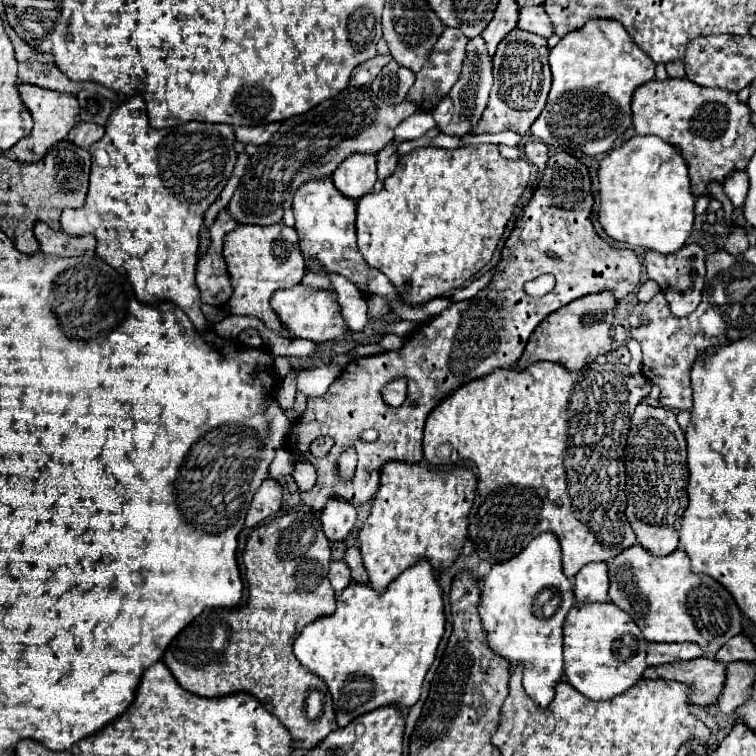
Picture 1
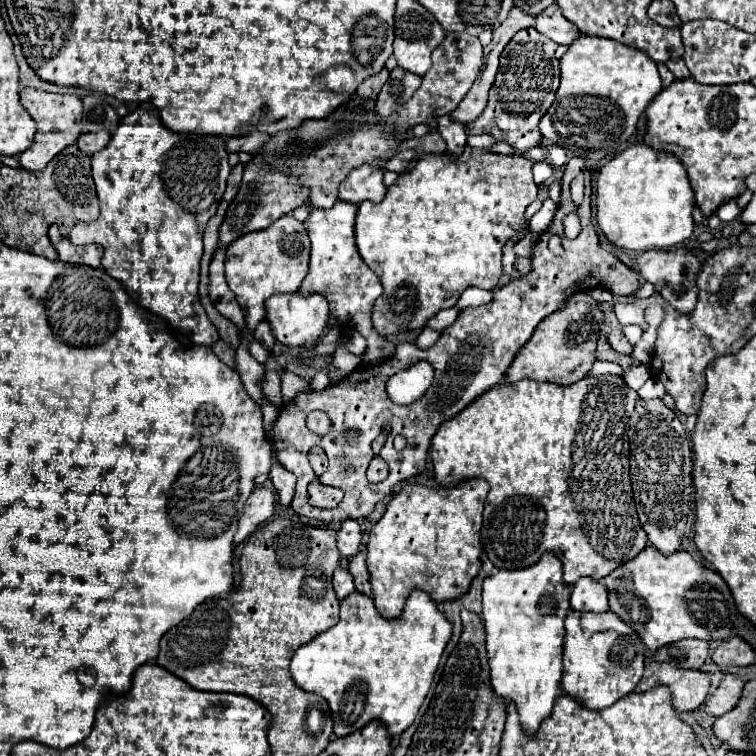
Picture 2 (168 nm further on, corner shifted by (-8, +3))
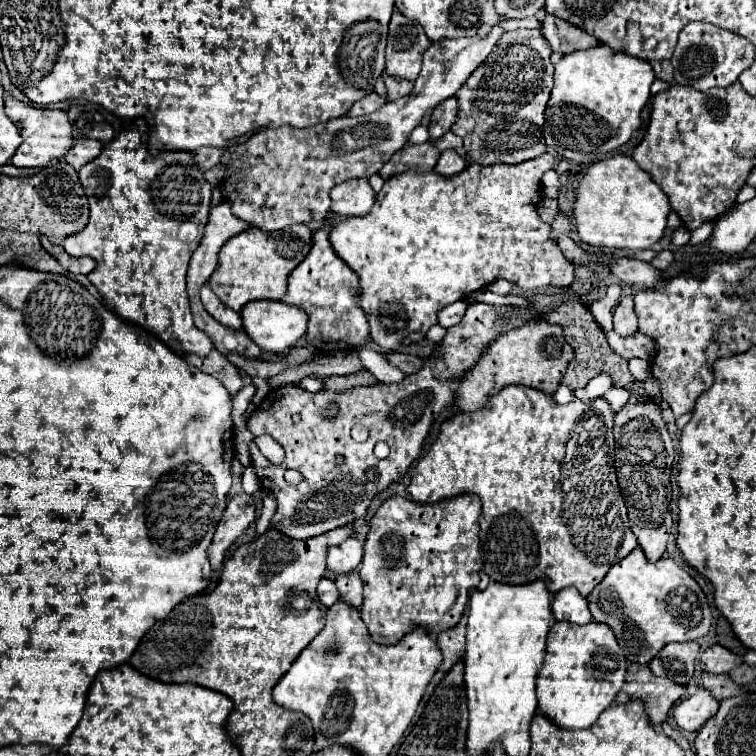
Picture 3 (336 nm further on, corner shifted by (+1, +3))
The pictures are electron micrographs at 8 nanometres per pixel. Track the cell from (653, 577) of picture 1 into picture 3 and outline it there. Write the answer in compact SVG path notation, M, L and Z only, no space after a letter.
M640 548L608 570L604 580L590 592L588 608L594 622L612 628L626 660L642 666L648 666L666 644L698 640L712 626L708 600L696 580L670 558L648 562Z

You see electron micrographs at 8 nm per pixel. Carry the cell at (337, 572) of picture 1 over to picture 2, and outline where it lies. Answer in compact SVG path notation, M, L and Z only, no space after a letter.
M337 568L337 570L335 570L335 576L333 576L333 586L335 586L335 592L337 592L337 598L339 598L339 600L343 600L345 596L349 596L349 594L355 590L353 576L349 574L349 570Z

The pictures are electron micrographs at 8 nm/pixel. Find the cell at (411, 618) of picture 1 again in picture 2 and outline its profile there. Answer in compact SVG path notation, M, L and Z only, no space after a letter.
M415 588L407 596L405 608L403 608L401 616L397 616L397 618L383 618L377 612L371 596L353 592L341 600L341 622L337 622L333 628L317 634L313 640L309 640L305 646L301 646L295 652L289 668L291 668L293 680L297 686L319 694L329 702L333 722L335 722L335 728L333 728L335 736L347 736L347 734L363 728L367 722L371 722L375 718L381 720L383 724L387 724L391 736L395 736L413 724L413 720L423 704L423 698L429 692L433 674L437 670L439 658L441 658L449 638L451 638L451 632L453 632L451 622L437 608L437 602L433 602L433 598L429 598L429 594L425 594L425 590Z

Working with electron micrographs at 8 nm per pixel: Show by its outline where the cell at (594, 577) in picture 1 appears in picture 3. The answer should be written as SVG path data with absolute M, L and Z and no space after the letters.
M564 588L554 596L552 614L558 622L572 622L572 624L588 624L592 622L592 614L588 610L588 600L578 594L576 588Z

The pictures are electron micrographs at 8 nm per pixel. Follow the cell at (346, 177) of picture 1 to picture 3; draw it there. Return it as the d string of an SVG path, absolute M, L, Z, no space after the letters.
M360 178L360 180L346 180L342 184L336 184L330 190L330 198L332 198L330 210L334 214L356 218L370 212L376 194L370 182Z

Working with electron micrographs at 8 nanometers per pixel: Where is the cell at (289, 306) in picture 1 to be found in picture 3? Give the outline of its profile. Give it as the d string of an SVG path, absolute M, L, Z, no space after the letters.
M274 300L248 302L248 306L244 306L240 316L244 322L242 330L248 334L248 338L252 338L262 350L276 352L276 354L282 354L288 348L292 348L306 334L306 326L308 326L308 316L304 314L304 310Z

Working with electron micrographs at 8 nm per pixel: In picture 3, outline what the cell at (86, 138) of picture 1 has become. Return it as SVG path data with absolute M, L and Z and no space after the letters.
M82 140L68 150L64 160L68 160L70 166L80 170L84 164L92 162L92 158L96 158L100 152L102 152L102 144L98 140Z

